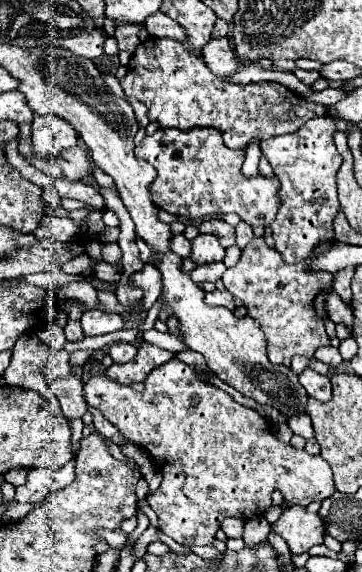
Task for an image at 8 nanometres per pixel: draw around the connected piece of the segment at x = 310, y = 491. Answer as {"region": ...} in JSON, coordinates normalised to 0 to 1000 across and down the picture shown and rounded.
{"region":[[[475,626],[475,633],[459,633],[453,640],[420,647],[420,654],[409,654],[403,661],[398,685],[376,685],[348,671],[271,654],[238,664],[232,696],[249,710],[271,713],[348,769],[414,790],[442,822],[464,815],[464,829],[453,829],[442,853],[420,860],[403,874],[436,902],[442,927],[464,941],[519,958],[586,951],[597,927],[630,902],[691,906],[735,895],[746,888],[746,867],[757,857],[779,860],[796,885],[851,885],[867,874],[890,878],[928,860],[917,818],[884,794],[856,797],[845,787],[818,787],[801,776],[773,773],[757,762],[757,748],[735,731],[724,731],[707,717],[663,710],[619,682],[602,682],[552,664],[536,647],[492,626]]]}

